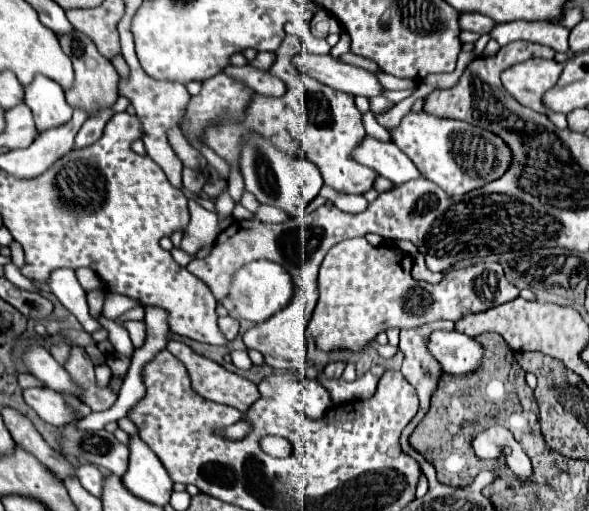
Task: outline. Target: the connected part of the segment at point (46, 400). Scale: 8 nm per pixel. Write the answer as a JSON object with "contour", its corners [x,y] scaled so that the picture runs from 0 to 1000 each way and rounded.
{"contour":[[[42,761],[39,777],[42,777],[46,793],[56,796],[63,804],[63,812],[90,836],[110,836],[110,832],[124,828],[127,820],[134,820],[134,812],[127,812],[121,793],[97,765],[87,765],[87,761]]]}

